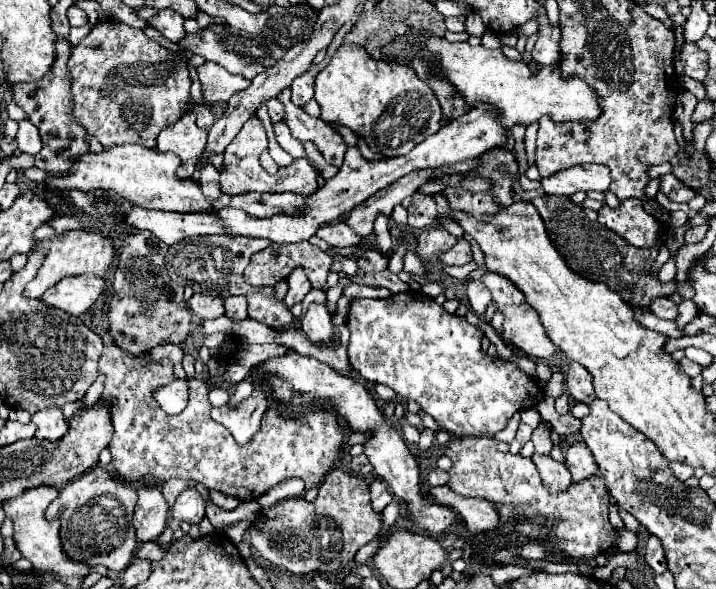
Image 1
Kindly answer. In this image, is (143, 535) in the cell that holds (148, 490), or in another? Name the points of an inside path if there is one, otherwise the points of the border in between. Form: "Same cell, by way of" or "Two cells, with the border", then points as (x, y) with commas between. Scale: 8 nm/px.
Same cell, by way of (155, 510)

